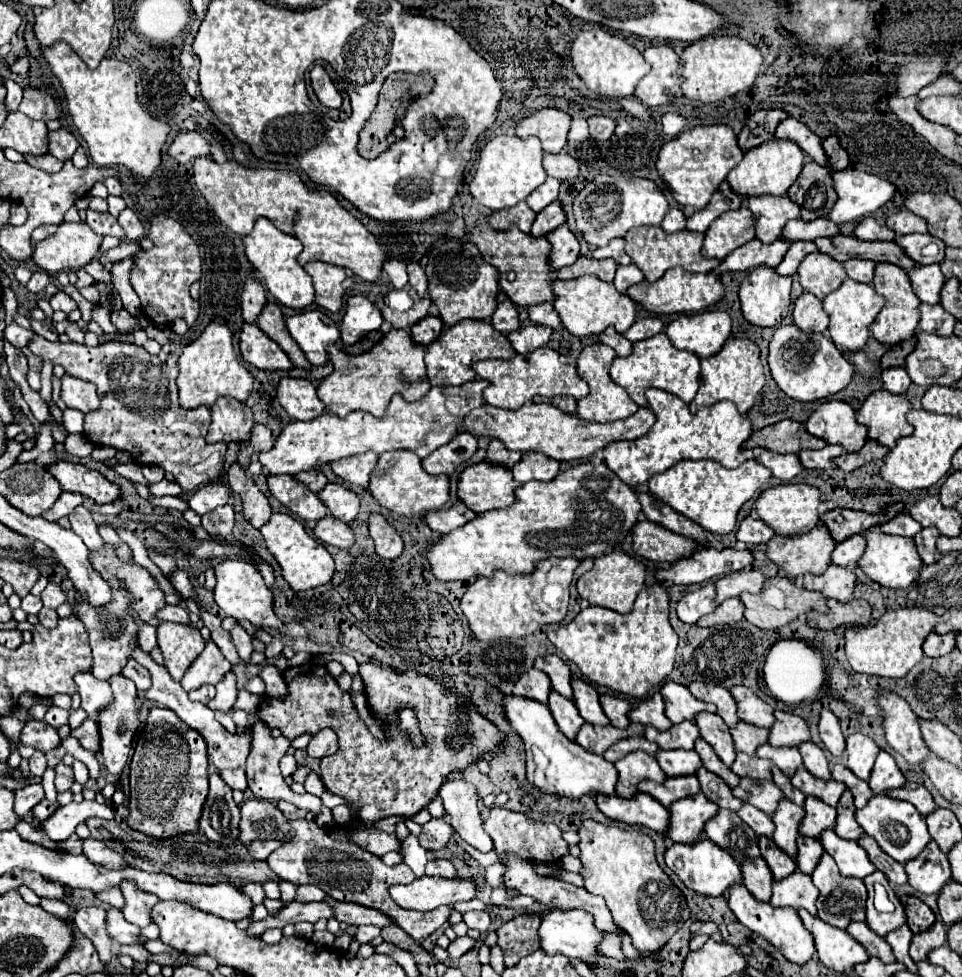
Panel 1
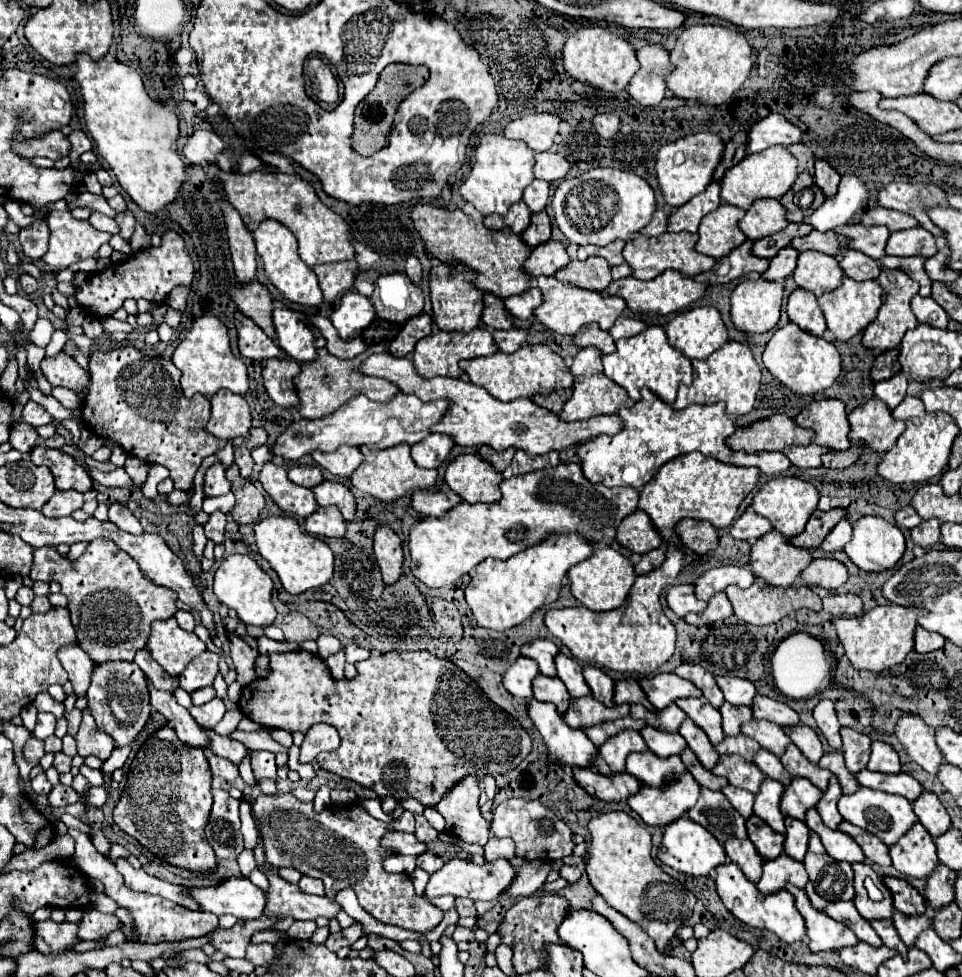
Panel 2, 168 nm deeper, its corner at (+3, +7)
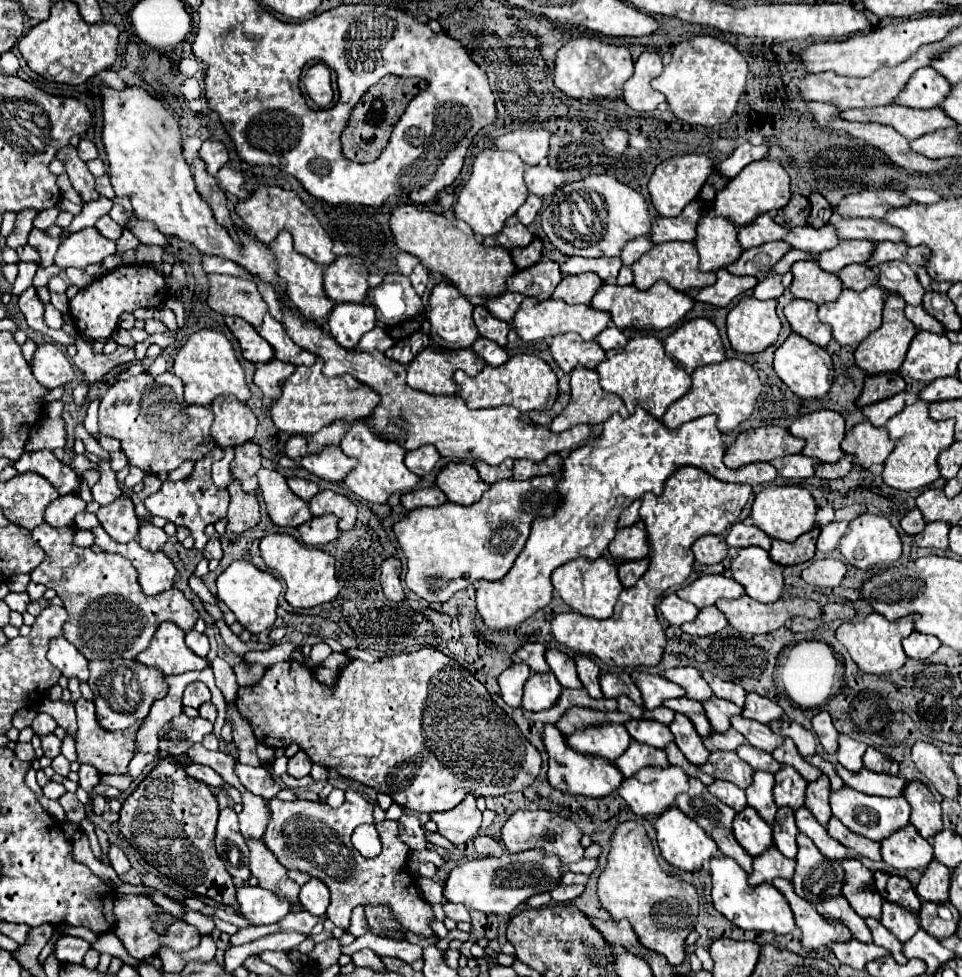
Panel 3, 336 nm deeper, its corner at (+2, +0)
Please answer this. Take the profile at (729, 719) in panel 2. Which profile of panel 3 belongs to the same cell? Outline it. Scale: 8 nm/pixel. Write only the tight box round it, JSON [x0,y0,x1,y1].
[703,697,741,731]

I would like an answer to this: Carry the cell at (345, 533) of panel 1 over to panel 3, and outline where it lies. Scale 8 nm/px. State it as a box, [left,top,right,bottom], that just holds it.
[297,515,341,547]

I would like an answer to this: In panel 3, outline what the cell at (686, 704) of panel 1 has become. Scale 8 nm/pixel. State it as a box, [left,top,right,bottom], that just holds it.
[631,671,685,709]

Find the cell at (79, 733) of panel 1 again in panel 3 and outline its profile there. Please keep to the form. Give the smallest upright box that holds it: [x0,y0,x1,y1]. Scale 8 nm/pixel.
[37,699,77,735]

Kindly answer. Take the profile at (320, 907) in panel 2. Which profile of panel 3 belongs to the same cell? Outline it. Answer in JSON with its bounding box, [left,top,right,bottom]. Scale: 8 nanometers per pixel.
[247,839,301,909]

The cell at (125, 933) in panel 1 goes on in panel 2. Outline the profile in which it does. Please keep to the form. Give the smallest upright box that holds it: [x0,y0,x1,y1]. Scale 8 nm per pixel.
[78,910,120,940]

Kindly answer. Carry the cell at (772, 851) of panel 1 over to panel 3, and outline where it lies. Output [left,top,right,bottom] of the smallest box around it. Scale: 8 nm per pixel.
[733,807,773,857]

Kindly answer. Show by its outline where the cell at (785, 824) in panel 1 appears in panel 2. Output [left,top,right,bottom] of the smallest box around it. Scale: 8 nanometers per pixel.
[754,778,784,834]

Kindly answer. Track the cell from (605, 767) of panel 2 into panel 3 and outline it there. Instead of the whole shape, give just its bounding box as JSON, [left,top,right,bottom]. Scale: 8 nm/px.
[567,725,631,761]

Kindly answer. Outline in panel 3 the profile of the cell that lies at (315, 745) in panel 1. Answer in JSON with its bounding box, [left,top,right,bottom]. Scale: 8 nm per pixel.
[287,751,311,779]

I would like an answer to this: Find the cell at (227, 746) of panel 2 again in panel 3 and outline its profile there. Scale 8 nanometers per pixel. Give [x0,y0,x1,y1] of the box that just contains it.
[235,763,281,799]

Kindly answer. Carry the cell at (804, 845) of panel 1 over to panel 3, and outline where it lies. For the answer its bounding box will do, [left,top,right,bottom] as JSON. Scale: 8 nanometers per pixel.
[773,807,799,859]

